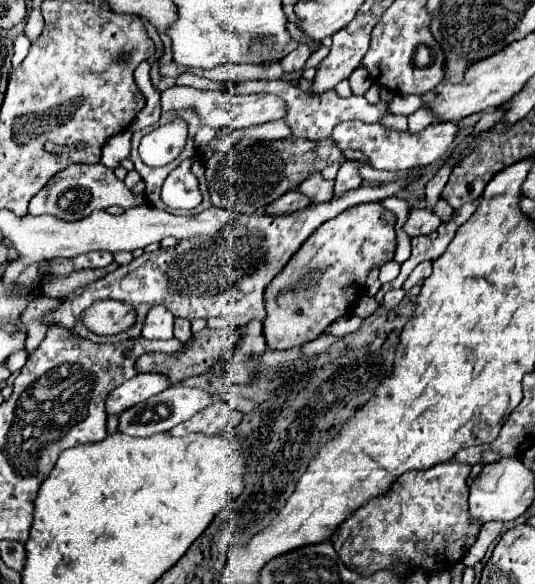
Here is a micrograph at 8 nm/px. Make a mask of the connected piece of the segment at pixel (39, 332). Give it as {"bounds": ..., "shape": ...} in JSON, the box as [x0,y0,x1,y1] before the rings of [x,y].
{"bounds":[22,296,62,350],"shape":[[[38,296],[38,298],[32,298],[24,316],[22,316],[22,322],[26,324],[28,328],[28,340],[26,340],[26,350],[32,350],[32,346],[38,346],[48,330],[48,326],[44,324],[44,314],[48,314],[50,310],[58,308],[62,304],[60,298],[48,298],[48,296]]]}

